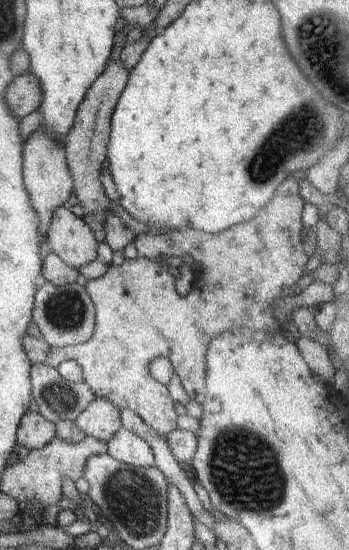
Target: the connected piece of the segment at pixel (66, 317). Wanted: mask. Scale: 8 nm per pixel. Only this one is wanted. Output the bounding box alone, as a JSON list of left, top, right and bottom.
[32,281,96,348]

